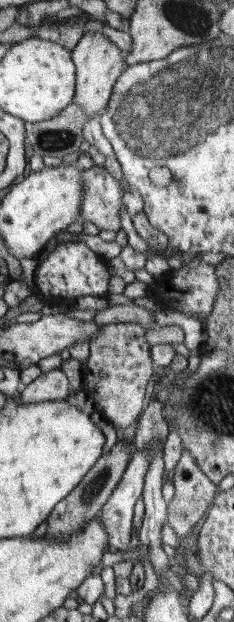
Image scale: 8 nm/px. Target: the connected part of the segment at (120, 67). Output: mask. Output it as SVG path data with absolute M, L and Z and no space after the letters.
M95 31L84 33L75 48L72 49L73 61L77 65L77 91L72 105L83 109L83 113L87 113L89 118L101 113L107 107L109 98L112 97L117 78L121 77L128 67L128 64L125 63L125 55L125 51L117 47L103 33L95 33Z

